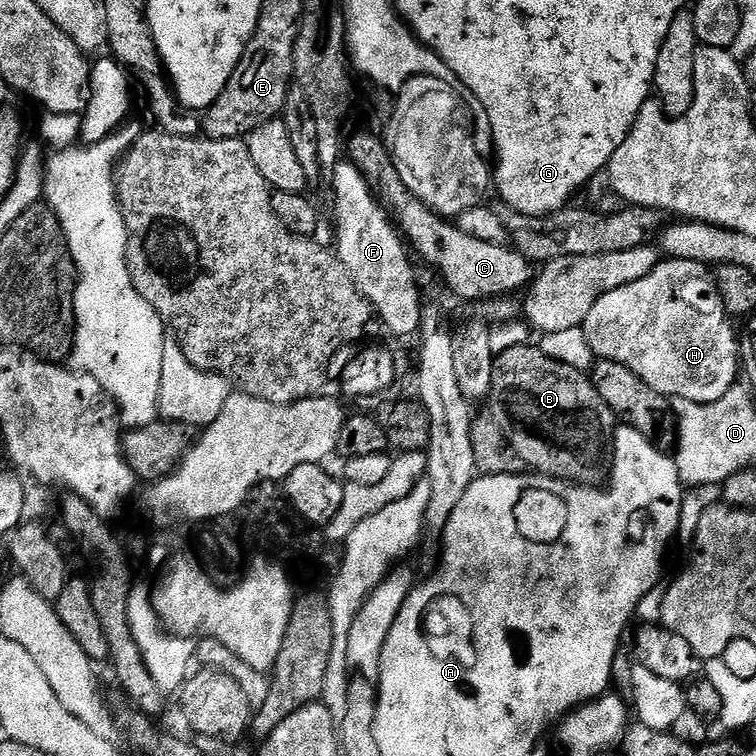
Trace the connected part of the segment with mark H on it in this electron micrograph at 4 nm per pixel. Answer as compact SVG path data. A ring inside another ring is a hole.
M664 258L657 268L646 274L646 278L638 278L638 282L630 282L630 286L602 294L602 298L594 302L594 310L586 314L582 327L596 358L613 360L634 370L646 386L672 400L709 404L718 402L722 394L730 391L742 372L738 332L732 329L731 323L733 321L722 306L709 265Z

